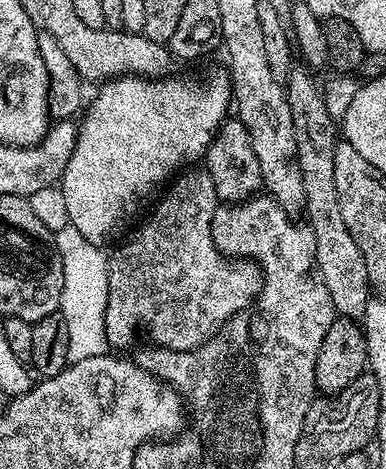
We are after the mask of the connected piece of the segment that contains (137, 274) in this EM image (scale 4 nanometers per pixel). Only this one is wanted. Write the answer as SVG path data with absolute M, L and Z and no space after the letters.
M189 169L178 174L176 178L168 184L169 192L157 203L157 208L153 211L153 216L118 249L109 255L109 292L107 293L107 317L105 318L105 328L107 329L107 341L110 348L129 347L137 339L137 330L142 327L149 334L150 344L153 347L166 347L172 351L193 351L200 347L203 337L208 336L214 330L220 319L229 319L232 315L237 315L248 303L252 304L261 293L262 274L261 268L254 260L248 257L230 257L223 255L221 250L215 245L213 240L213 214L219 206L219 200L215 193L215 185L211 181L209 172L204 169Z

